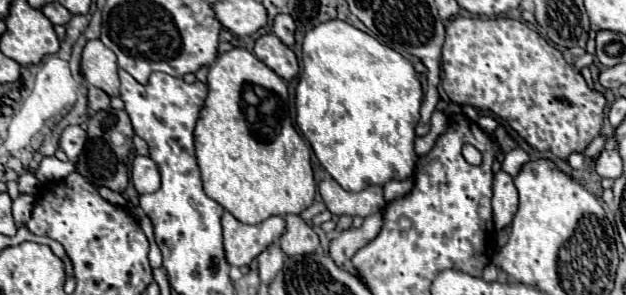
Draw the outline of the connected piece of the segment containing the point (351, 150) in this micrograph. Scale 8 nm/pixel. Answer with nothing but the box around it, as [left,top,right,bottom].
[295,19,423,191]

